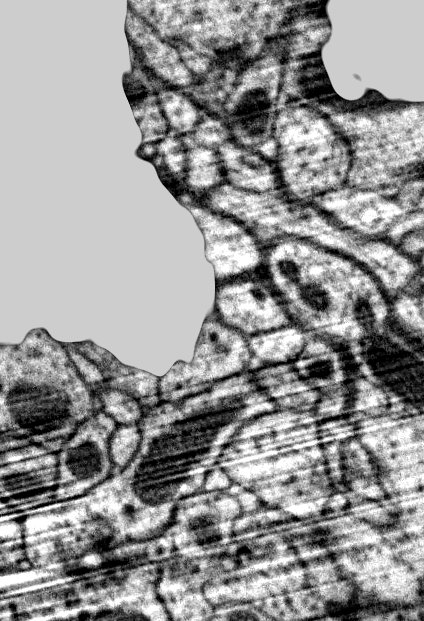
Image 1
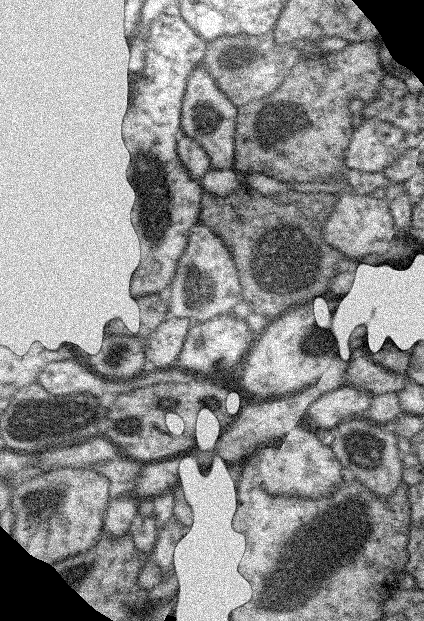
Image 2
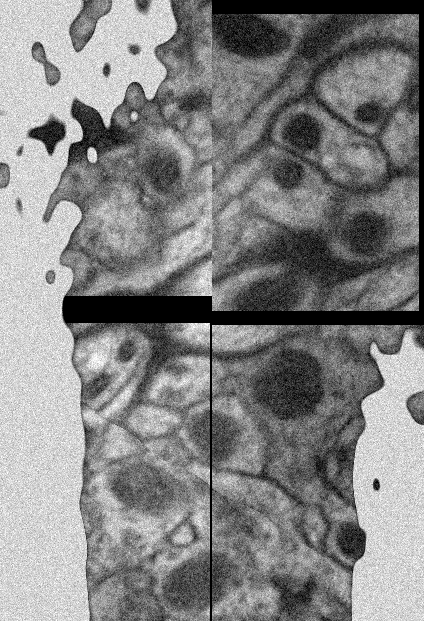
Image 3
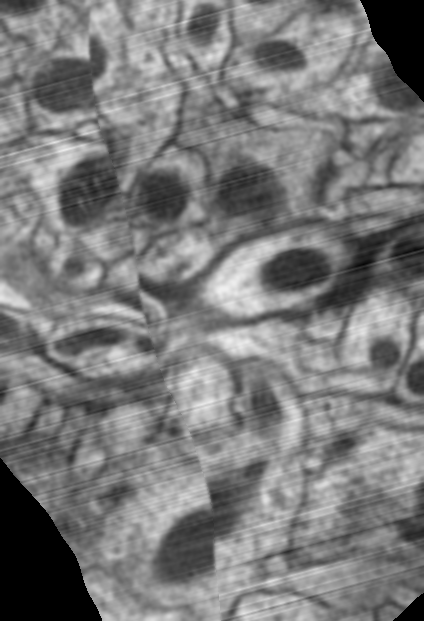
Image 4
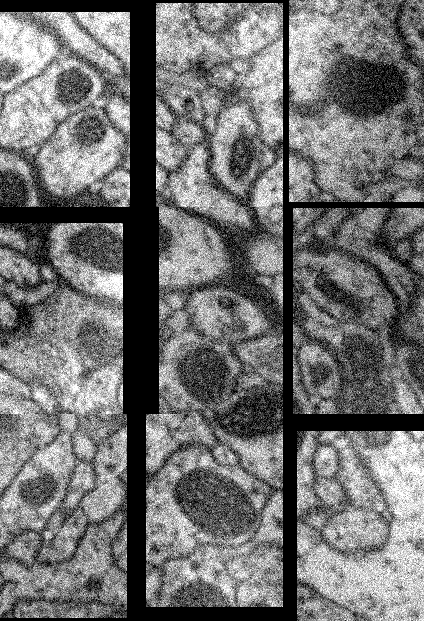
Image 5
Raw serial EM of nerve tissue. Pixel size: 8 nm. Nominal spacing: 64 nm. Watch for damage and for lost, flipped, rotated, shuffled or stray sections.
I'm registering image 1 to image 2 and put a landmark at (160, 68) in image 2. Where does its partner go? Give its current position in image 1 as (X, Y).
(74, 533)

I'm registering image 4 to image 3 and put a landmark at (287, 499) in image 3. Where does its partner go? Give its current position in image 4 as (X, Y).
(176, 106)

